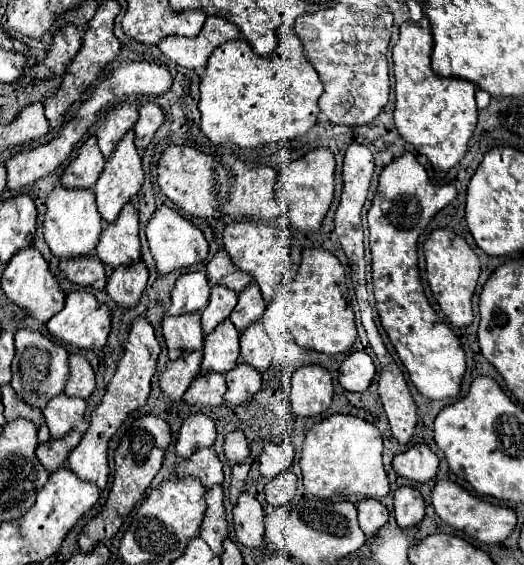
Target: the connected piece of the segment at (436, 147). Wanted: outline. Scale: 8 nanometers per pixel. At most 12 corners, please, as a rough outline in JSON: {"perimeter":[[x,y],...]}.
{"perimeter":[[430,20],[392,48],[400,136],[446,174],[478,122],[476,86],[430,68]]}

